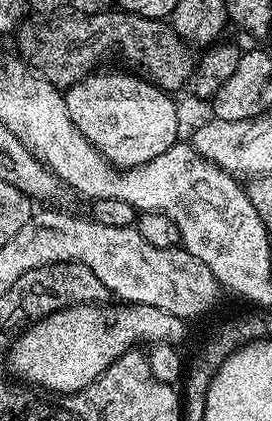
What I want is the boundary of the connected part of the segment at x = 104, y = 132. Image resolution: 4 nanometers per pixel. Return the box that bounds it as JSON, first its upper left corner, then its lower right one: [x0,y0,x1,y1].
[65,69,179,168]

